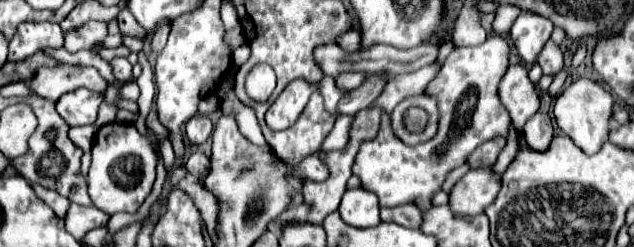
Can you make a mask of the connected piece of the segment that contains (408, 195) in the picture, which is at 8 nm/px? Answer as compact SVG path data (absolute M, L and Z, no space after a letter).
M489 35L487 41L477 47L459 47L449 54L437 77L425 90L427 95L437 99L439 107L439 129L431 141L405 145L395 137L391 123L387 121L381 123L381 131L375 139L361 145L353 163L353 175L361 179L363 189L373 191L379 197L381 207L413 203L421 211L431 209L431 199L441 191L447 175L463 165L477 145L495 137L507 137L511 117L497 97L497 81L509 65L507 55L509 43L499 35Z

